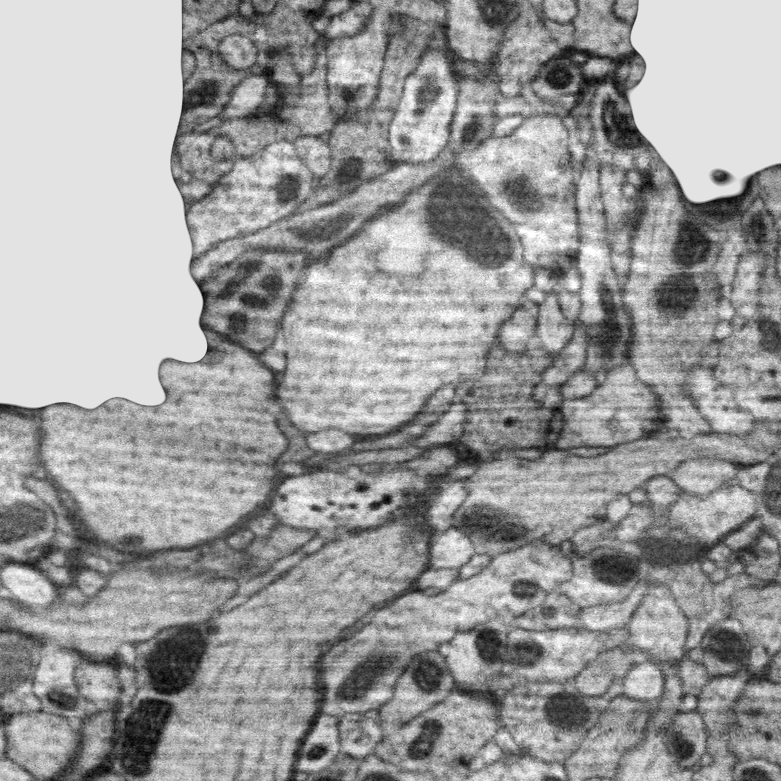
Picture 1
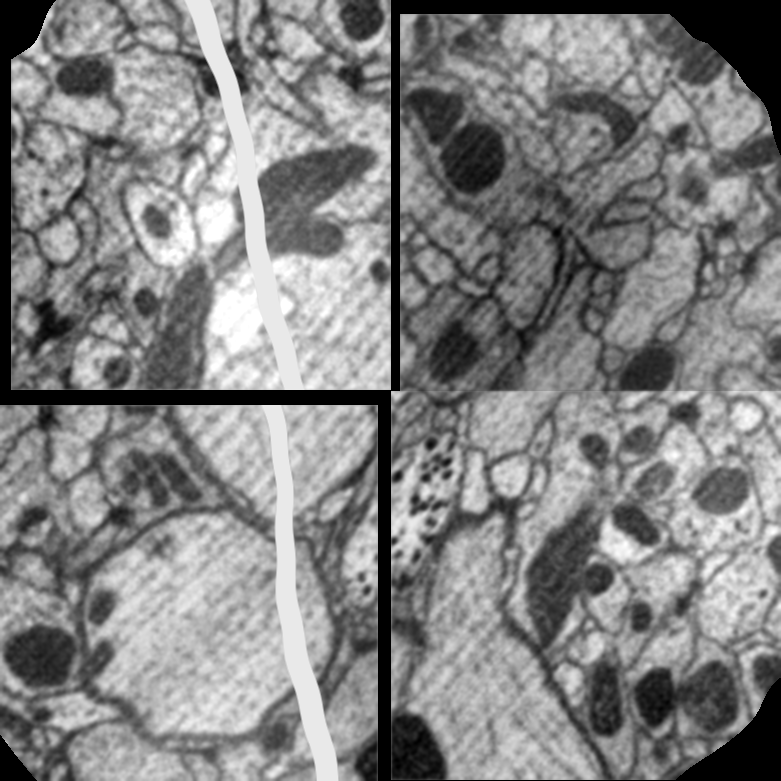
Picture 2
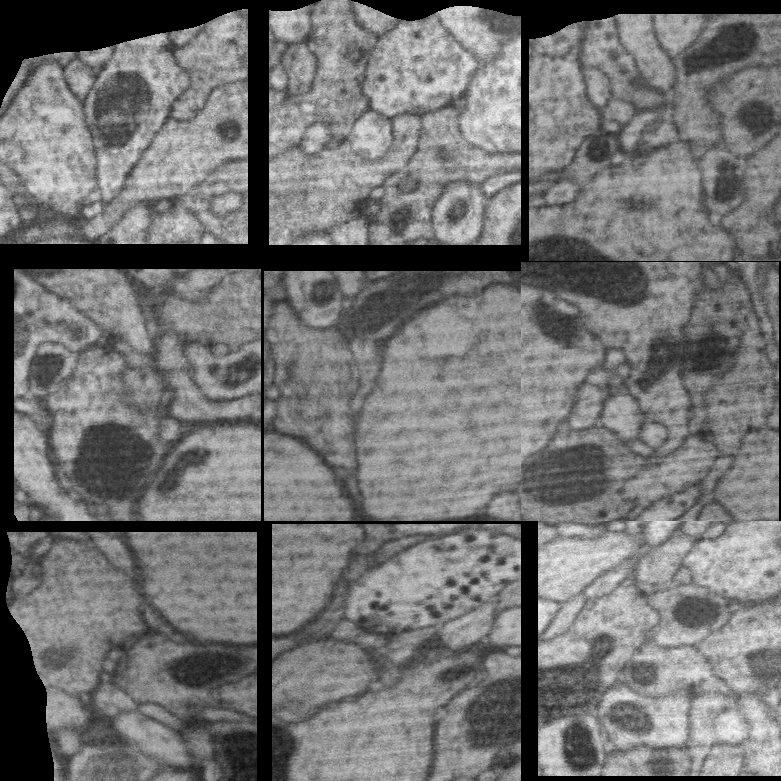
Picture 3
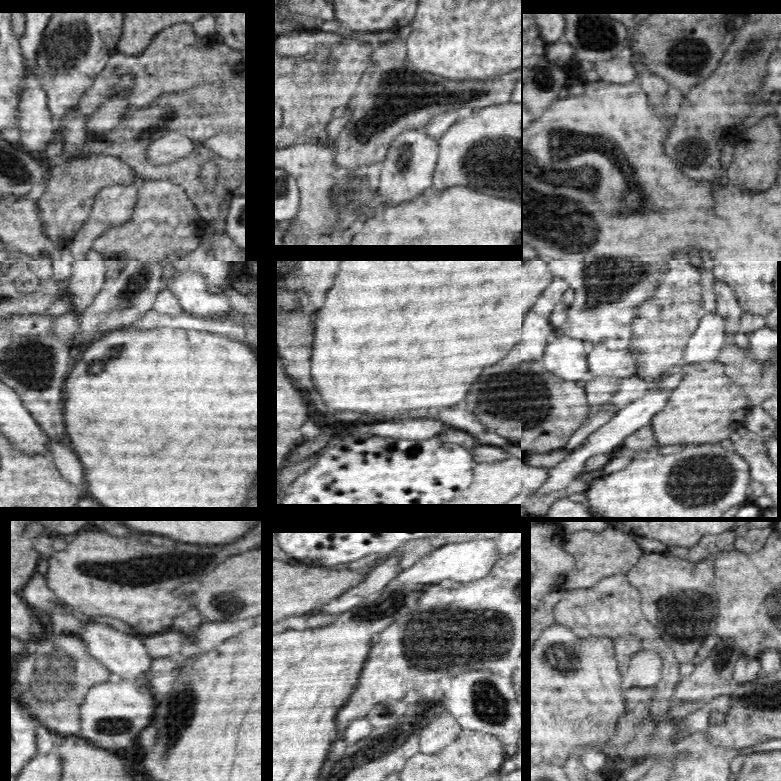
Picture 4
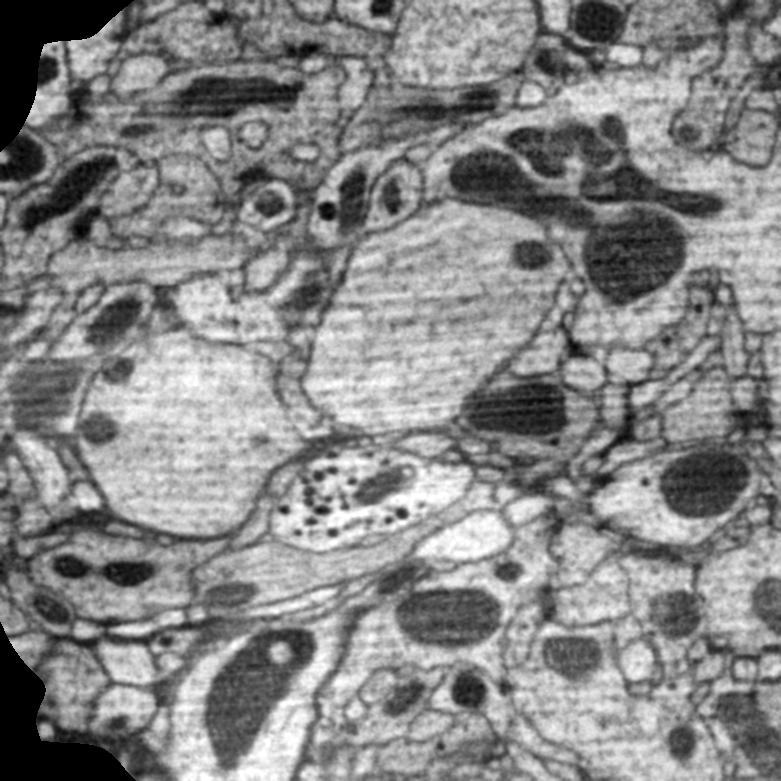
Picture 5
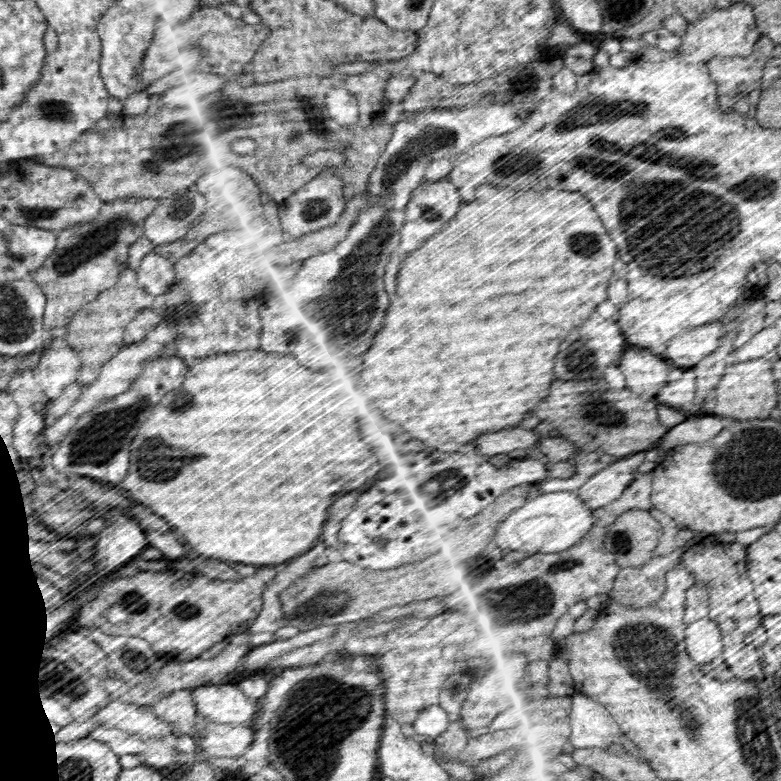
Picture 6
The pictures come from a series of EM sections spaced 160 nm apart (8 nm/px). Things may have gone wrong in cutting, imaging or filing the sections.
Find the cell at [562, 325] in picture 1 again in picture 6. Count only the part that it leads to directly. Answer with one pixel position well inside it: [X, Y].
[643, 372]

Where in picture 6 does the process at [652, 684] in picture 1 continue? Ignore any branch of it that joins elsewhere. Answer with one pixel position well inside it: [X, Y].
[704, 642]

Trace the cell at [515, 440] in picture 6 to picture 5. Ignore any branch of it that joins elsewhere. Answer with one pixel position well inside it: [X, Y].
[429, 445]

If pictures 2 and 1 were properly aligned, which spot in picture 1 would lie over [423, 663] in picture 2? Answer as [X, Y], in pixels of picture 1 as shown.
[254, 610]

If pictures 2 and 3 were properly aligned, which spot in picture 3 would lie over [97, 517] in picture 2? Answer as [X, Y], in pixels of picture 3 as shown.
[247, 390]

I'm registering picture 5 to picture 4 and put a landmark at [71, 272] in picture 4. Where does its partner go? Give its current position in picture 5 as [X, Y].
[75, 286]

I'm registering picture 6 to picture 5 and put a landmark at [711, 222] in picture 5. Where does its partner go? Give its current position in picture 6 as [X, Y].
[747, 205]

